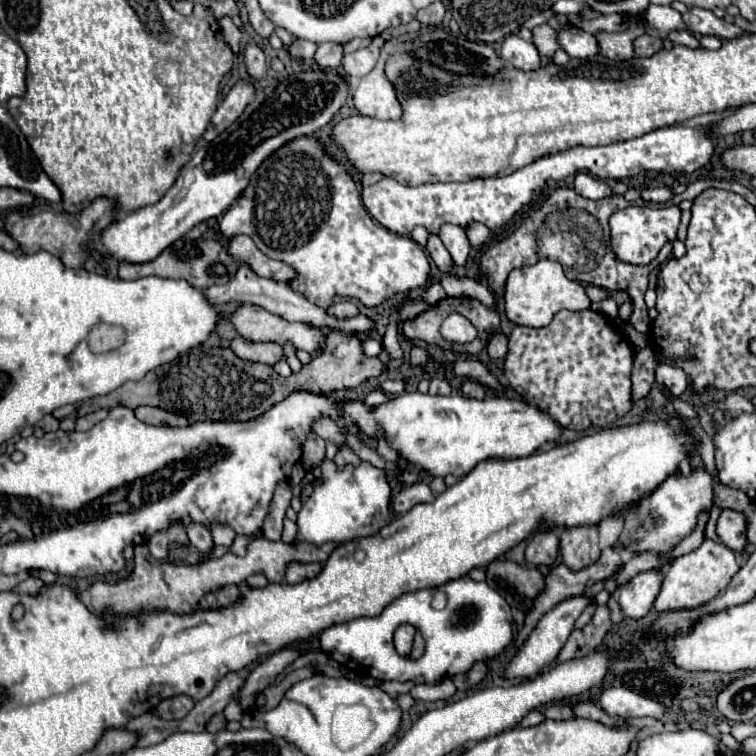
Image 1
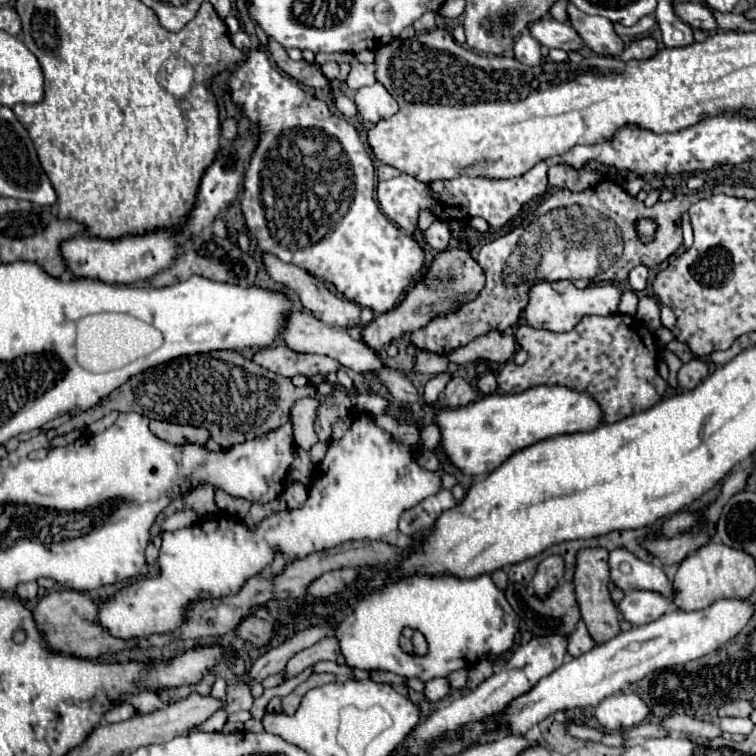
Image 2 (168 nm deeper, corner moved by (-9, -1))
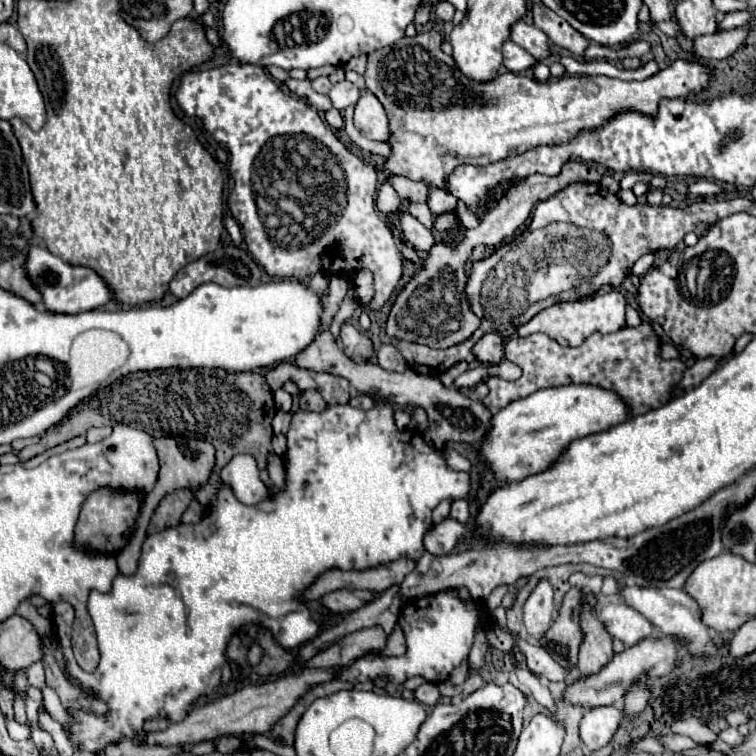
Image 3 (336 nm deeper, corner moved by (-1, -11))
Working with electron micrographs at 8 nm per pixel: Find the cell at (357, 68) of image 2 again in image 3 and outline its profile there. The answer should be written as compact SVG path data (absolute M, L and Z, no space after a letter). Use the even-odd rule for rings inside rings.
M341 81L341 83L333 85L333 89L329 91L329 97L333 101L333 107L339 109L339 111L343 111L345 107L357 103L357 99L359 99L359 87L355 83L351 83L351 81Z

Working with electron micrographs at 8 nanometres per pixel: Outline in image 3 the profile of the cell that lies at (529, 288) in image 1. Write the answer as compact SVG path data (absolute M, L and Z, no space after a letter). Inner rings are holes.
M611 291L605 295L593 295L585 299L577 299L571 303L555 303L543 311L539 311L529 323L517 329L519 337L529 337L531 333L545 333L561 345L577 347L589 337L591 333L613 333L625 327L625 297L619 291Z

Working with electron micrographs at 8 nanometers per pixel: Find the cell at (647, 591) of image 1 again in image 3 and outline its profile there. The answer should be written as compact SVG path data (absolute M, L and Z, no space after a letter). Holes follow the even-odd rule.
M611 603L599 611L601 623L611 637L621 639L625 645L633 645L643 637L649 637L653 631L653 623L645 619L643 613L625 605L625 603Z

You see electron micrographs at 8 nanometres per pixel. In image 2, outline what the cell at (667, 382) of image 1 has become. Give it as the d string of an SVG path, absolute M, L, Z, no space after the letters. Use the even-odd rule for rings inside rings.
M691 359L689 363L685 363L685 365L679 369L677 379L679 379L681 389L693 389L693 387L697 387L707 375L709 375L709 363L707 363L705 359Z

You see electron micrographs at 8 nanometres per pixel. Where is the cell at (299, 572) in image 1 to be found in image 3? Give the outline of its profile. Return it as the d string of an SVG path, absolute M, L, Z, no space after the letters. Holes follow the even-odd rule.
M337 589L327 593L321 603L333 613L351 613L361 609L373 599L371 591L361 591L361 589Z

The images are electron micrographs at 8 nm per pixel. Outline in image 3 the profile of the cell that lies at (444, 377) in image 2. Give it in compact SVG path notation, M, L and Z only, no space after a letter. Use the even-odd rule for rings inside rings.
M459 361L461 365L453 365L451 369L447 369L439 379L441 379L441 383L445 385L445 387L451 387L453 385L453 381L463 373L463 371L467 371L469 369L469 363L467 361Z

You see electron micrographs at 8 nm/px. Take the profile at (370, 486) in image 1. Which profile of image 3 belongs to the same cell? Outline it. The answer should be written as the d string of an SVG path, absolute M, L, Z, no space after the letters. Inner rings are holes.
M377 403L375 409L371 411L361 411L355 409L351 405L333 405L323 413L305 413L305 411L297 411L293 415L291 421L291 429L287 433L287 445L289 451L285 455L285 491L281 491L277 495L277 499L265 499L265 503L247 507L241 505L231 489L227 485L221 485L221 491L213 497L213 505L211 511L195 525L177 525L177 527L169 527L163 529L159 533L153 533L145 539L143 543L143 551L139 557L139 569L135 575L117 575L113 581L113 587L109 593L97 593L91 591L91 597L87 601L87 611L93 619L95 625L95 635L97 635L97 643L99 643L99 653L101 653L101 661L99 667L93 673L83 671L71 651L71 627L73 627L73 615L75 609L69 603L55 603L53 605L53 623L55 623L55 633L57 639L63 645L65 651L65 659L67 659L67 669L71 673L71 677L75 677L77 681L81 681L83 685L89 685L97 691L97 697L103 699L109 705L109 715L107 717L95 717L91 713L85 711L71 711L75 715L75 723L71 729L67 729L69 739L73 743L75 749L81 751L103 751L107 743L111 741L119 741L123 735L127 737L135 737L137 731L143 727L143 721L149 717L157 717L157 715L167 715L171 721L183 719L185 711L189 709L189 705L199 697L199 695L207 695L211 691L217 689L219 681L221 681L221 669L225 665L225 645L229 641L229 637L239 631L245 623L251 621L259 621L261 625L269 627L273 631L273 637L279 645L283 645L287 651L295 651L297 647L301 647L303 643L307 643L309 639L313 639L319 631L315 619L311 617L309 609L305 607L305 603L301 603L297 599L297 595L305 589L305 583L313 583L313 579L317 575L321 575L321 571L327 571L329 567L373 567L373 563L389 563L389 559L413 559L417 561L423 555L423 535L427 531L427 527L431 525L431 513L433 509L443 501L443 499L459 499L459 497L467 497L469 495L469 475L467 473L457 473L447 469L445 461L437 455L435 449L431 449L429 445L423 443L421 433L413 433L413 431L399 431L393 423L393 407L387 403Z

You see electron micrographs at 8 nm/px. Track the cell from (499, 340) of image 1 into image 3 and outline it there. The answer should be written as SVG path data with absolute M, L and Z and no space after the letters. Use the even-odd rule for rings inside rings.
M487 333L473 345L473 355L483 365L497 365L503 359L503 337L499 333Z

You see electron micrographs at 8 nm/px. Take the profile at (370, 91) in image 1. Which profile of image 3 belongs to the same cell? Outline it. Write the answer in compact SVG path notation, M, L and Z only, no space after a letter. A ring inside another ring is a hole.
M365 91L357 105L355 105L355 115L353 115L355 127L367 137L375 141L387 141L389 137L389 127L387 127L387 113L379 99L371 93Z

